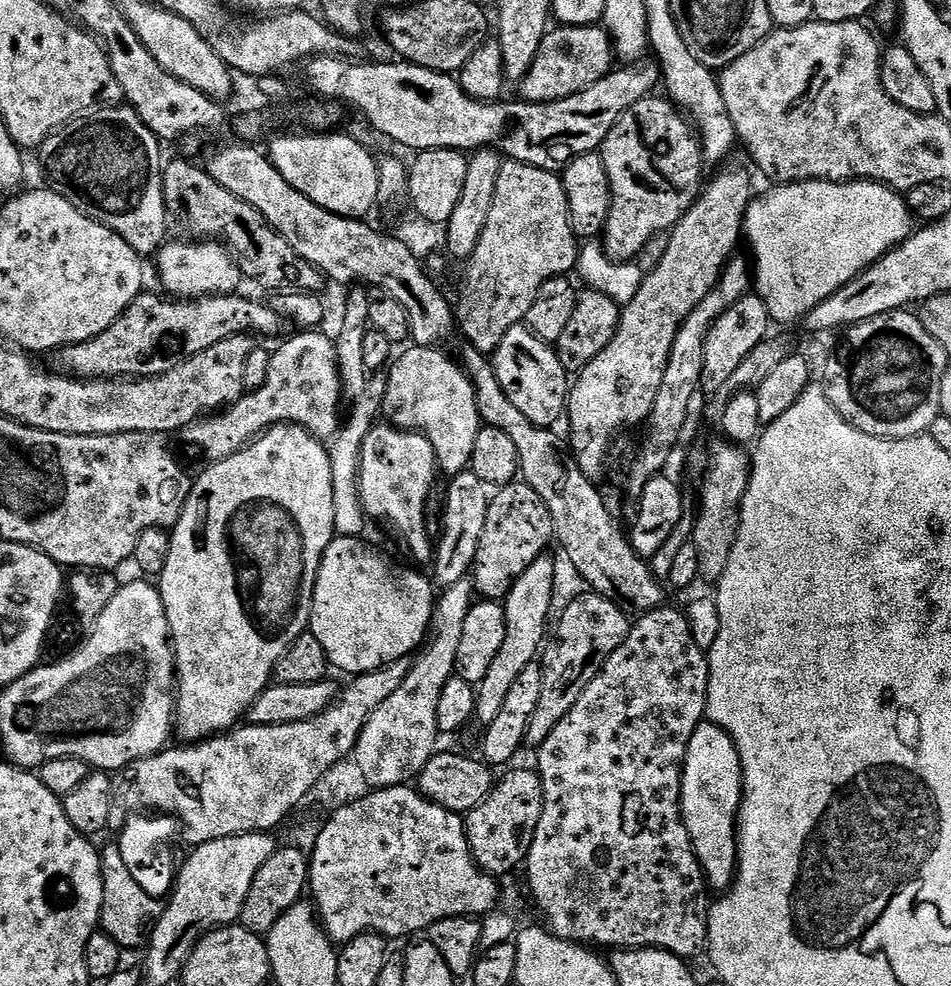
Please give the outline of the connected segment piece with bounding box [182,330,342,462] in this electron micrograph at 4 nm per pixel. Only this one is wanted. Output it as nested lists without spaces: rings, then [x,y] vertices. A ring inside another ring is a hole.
[[[300,330],[292,336],[280,349],[273,351],[270,356],[269,374],[267,382],[256,391],[245,391],[244,396],[236,404],[230,405],[228,408],[223,409],[219,414],[213,414],[203,420],[197,420],[196,423],[190,425],[189,428],[184,429],[182,439],[188,444],[197,444],[206,455],[209,456],[209,461],[215,462],[224,460],[227,456],[232,456],[236,452],[240,452],[243,448],[248,447],[257,436],[264,435],[270,428],[275,428],[278,424],[299,424],[301,428],[308,431],[309,434],[315,436],[321,442],[328,442],[335,437],[336,433],[340,431],[342,423],[342,414],[340,416],[340,400],[342,401],[342,389],[340,386],[340,367],[336,361],[336,346],[333,337],[330,335],[323,336],[323,331],[320,330]]]

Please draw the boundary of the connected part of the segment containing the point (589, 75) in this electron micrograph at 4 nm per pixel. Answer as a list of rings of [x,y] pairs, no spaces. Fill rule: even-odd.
[[[553,27],[538,46],[538,58],[530,66],[522,82],[523,99],[529,104],[545,104],[562,98],[570,98],[598,82],[613,71],[614,49],[612,38],[603,27],[566,28]]]

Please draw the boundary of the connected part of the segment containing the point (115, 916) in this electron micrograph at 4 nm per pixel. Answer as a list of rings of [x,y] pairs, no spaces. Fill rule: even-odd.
[[[119,843],[103,845],[100,854],[100,865],[102,866],[102,906],[100,907],[100,928],[114,942],[118,942],[121,949],[140,948],[147,949],[152,940],[152,932],[156,929],[160,915],[164,912],[164,904],[159,899],[146,894],[134,877],[126,868],[122,854],[120,853]]]

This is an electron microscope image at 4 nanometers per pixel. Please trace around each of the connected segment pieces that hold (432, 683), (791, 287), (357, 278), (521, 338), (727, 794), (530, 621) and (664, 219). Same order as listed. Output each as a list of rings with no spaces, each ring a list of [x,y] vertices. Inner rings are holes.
[[[471,579],[454,582],[454,586],[443,589],[435,601],[430,635],[412,661],[410,674],[370,714],[362,734],[357,740],[354,759],[373,788],[399,788],[415,781],[420,771],[430,762],[437,751],[436,736],[441,735],[438,726],[438,698],[442,686],[450,682],[456,671],[458,642],[462,642],[462,626],[466,626],[466,614],[470,614],[474,603],[474,585]]]
[[[798,180],[794,184],[780,184],[772,186],[772,189],[764,197],[753,199],[748,206],[748,212],[744,216],[744,232],[746,240],[752,243],[752,252],[756,255],[756,264],[754,260],[754,292],[766,302],[766,310],[773,321],[780,324],[792,324],[803,321],[804,317],[814,310],[830,294],[842,290],[846,282],[850,282],[862,270],[866,270],[875,260],[880,260],[890,250],[894,250],[914,231],[914,217],[912,211],[908,208],[908,201],[896,189],[888,187],[886,184],[878,184],[874,180]]]
[[[248,142],[235,143],[218,149],[209,158],[208,164],[206,163],[206,170],[210,174],[210,178],[214,178],[214,182],[218,182],[218,186],[226,186],[226,190],[230,190],[230,194],[234,194],[234,198],[242,198],[242,202],[250,202],[250,206],[254,206],[254,210],[258,210],[258,214],[262,214],[262,218],[266,218],[266,222],[270,222],[272,229],[278,234],[282,234],[282,238],[286,238],[286,242],[290,246],[294,246],[294,250],[298,250],[298,254],[302,254],[302,258],[306,258],[306,262],[310,262],[319,272],[323,272],[331,283],[333,280],[336,284],[348,284],[347,286],[373,284],[376,290],[387,296],[389,300],[398,302],[398,306],[402,306],[402,310],[406,310],[406,318],[410,322],[408,335],[413,345],[421,348],[435,348],[443,345],[443,340],[457,335],[458,325],[453,305],[440,293],[440,288],[432,281],[435,279],[430,275],[427,267],[410,250],[410,247],[400,240],[399,235],[387,236],[384,232],[376,233],[370,225],[364,224],[368,222],[363,219],[355,216],[339,216],[318,206],[318,202],[306,198],[306,194],[302,194],[294,186],[290,186],[290,182],[286,182],[286,178],[282,178],[282,174],[278,174],[271,156],[263,147],[256,148],[260,146],[253,146]]]
[[[516,324],[506,330],[506,338],[502,338],[491,361],[506,398],[510,398],[530,422],[540,428],[552,428],[559,420],[561,423],[568,407],[570,373],[562,366],[553,345],[535,336],[524,324]]]
[[[714,723],[700,724],[686,750],[680,787],[680,813],[686,834],[690,834],[694,854],[704,871],[704,881],[716,894],[727,893],[736,879],[738,821],[743,798],[744,771],[732,736]]]
[[[545,554],[530,562],[530,566],[526,566],[526,574],[514,582],[510,594],[502,601],[506,614],[506,639],[498,649],[498,658],[494,658],[490,670],[486,670],[486,678],[482,678],[476,688],[474,720],[477,725],[487,726],[494,722],[494,718],[498,718],[514,682],[518,682],[518,674],[522,674],[526,666],[537,663],[541,655],[546,643],[546,629],[549,627],[548,615],[552,612],[552,595],[556,592],[556,564],[550,557]]]
[[[667,98],[656,99],[634,102],[614,122],[598,149],[602,162],[606,162],[612,195],[602,247],[612,260],[635,261],[646,242],[659,232],[671,230],[702,191],[706,161],[699,135],[677,105]]]

